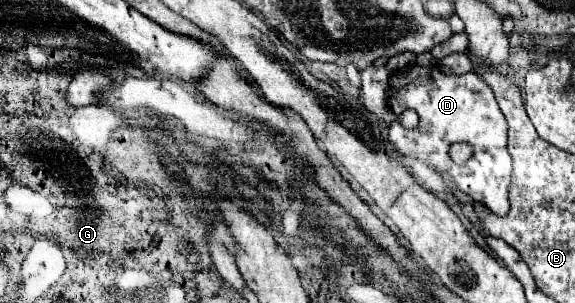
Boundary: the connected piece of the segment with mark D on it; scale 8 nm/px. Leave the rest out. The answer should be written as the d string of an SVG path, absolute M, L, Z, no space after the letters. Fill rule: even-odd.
M416 64L390 84L390 110L402 114L410 108L418 112L420 124L414 130L406 130L400 122L392 122L388 128L390 148L402 156L414 156L428 168L448 174L460 192L468 194L474 202L486 204L494 214L508 214L512 158L506 150L506 118L498 108L492 88L482 82L474 70L458 76L442 72L440 66ZM454 142L466 142L474 150L472 158L464 166L454 164L448 154Z

